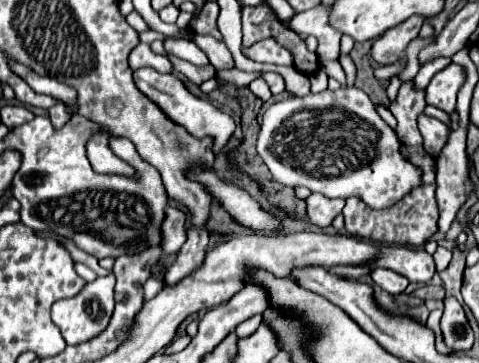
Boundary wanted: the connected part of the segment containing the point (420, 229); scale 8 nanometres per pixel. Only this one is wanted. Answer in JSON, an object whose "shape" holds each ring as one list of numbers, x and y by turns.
{"shape":[[402,146,404,156,420,166,424,170,422,180,424,184,414,188,410,194,406,194,400,202,396,202,392,208,384,210,372,210,358,198,348,198,346,206,342,210,344,214,344,230,350,236,356,236,360,240,372,240,382,244,424,244,434,232,436,232,436,220,438,220,438,208,434,200,434,160,430,154,424,152,422,146]]}

